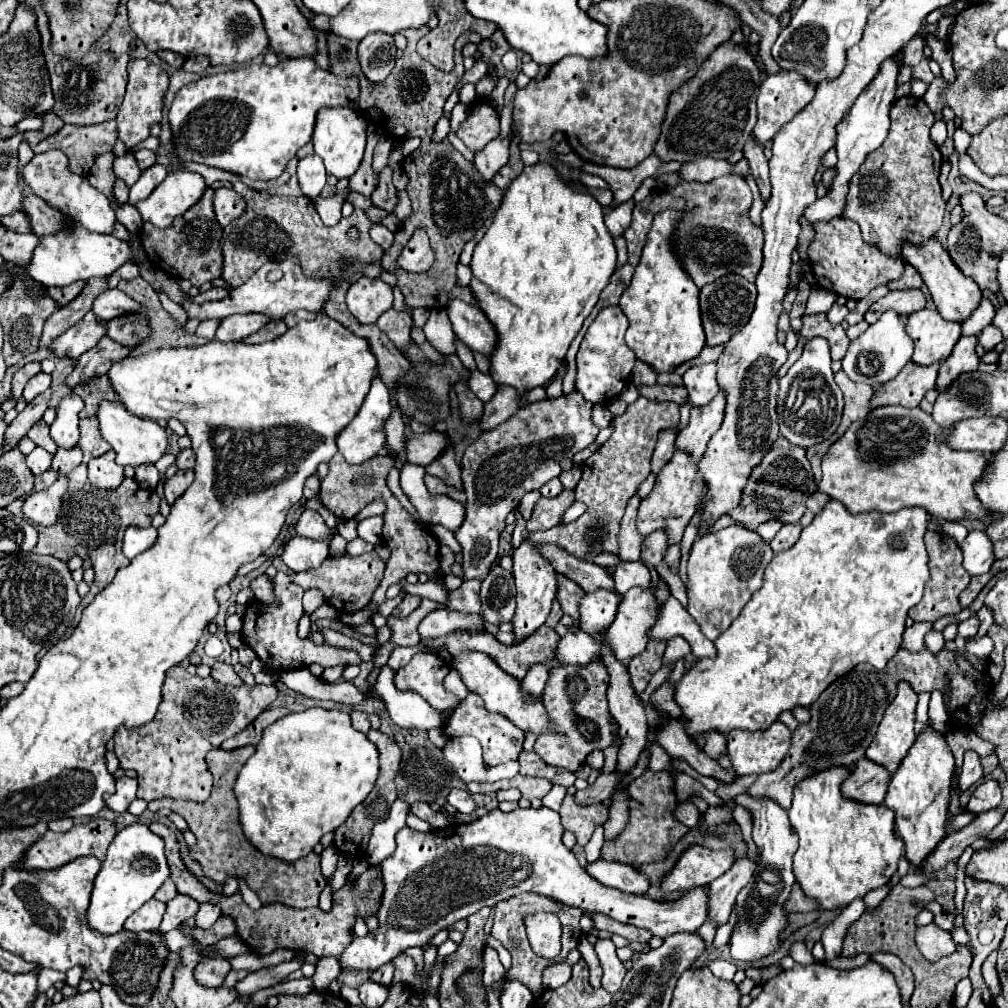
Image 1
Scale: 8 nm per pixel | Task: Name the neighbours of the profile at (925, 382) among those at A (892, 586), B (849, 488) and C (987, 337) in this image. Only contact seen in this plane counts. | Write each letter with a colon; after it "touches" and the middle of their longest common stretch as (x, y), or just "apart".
A: apart
B: touches (895, 404)
C: apart

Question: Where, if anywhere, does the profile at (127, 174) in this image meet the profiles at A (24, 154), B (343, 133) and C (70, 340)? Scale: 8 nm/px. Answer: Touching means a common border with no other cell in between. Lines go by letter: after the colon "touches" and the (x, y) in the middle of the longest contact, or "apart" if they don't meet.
A: apart
B: apart
C: apart

